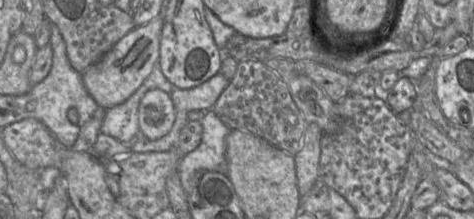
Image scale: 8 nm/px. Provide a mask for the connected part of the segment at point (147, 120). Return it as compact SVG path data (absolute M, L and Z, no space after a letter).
M149 89L138 107L139 130L150 140L165 136L175 121L175 109L170 95L161 89Z

